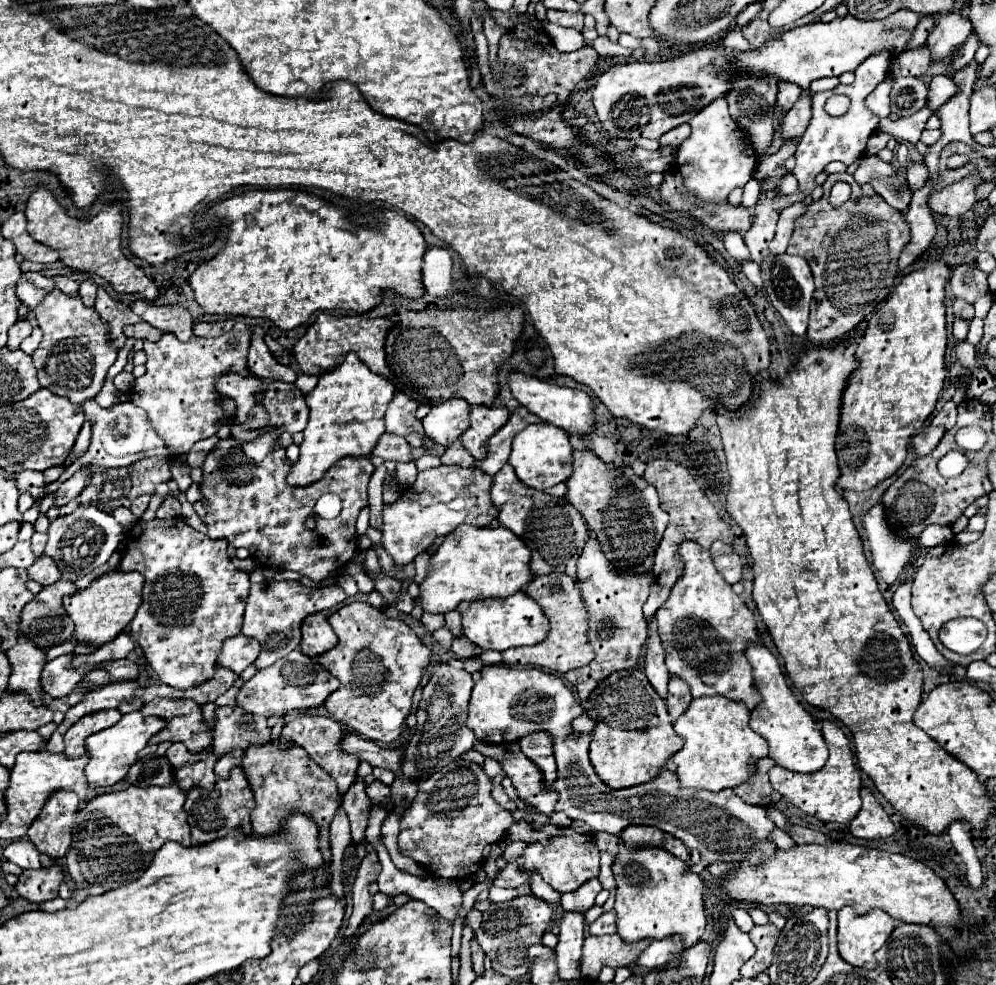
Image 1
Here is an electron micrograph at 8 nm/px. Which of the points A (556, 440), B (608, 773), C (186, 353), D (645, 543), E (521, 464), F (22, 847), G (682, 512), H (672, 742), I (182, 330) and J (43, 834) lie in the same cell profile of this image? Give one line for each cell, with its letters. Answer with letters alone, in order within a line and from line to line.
A E
B H
C
D
F
G
I
J

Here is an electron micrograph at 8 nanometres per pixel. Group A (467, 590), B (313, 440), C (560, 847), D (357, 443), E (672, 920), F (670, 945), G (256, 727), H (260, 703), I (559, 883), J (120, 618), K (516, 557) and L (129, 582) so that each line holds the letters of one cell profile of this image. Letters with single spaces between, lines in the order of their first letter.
A K
B D
C I
E
F
G
H
J L

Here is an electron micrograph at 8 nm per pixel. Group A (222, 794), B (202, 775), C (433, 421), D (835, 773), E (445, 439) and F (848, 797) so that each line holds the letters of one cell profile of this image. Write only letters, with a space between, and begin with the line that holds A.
A
B
C E
D F

